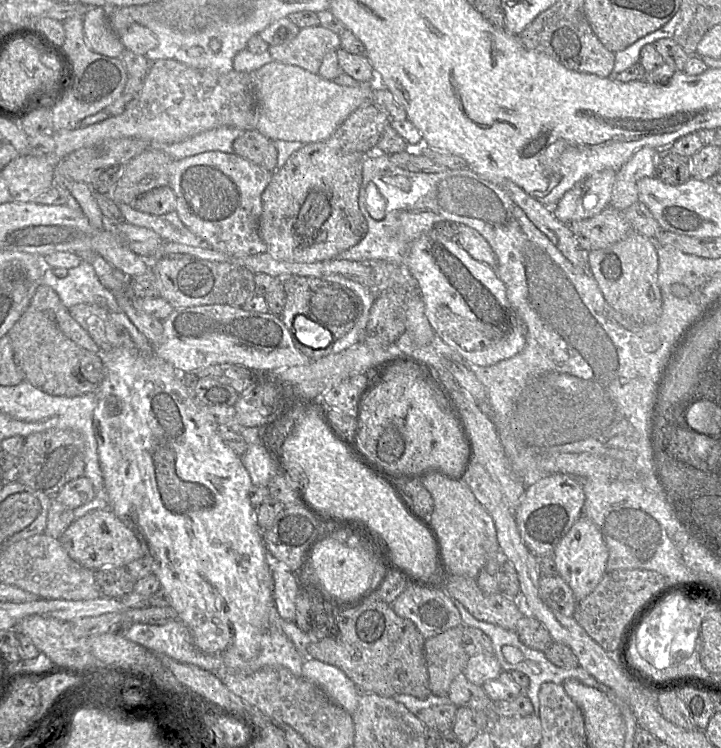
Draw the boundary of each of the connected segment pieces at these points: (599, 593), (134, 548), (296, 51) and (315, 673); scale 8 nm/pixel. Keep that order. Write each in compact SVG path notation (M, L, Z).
M617 570L605 576L584 599L577 601L573 617L586 633L608 653L615 653L622 633L637 611L666 584L666 579L650 570Z
M110 508L96 509L75 519L59 541L73 560L94 571L105 567L126 567L143 557L139 538Z
M320 24L300 28L289 42L269 46L272 59L317 74L326 53L340 47L340 35Z
M305 658L302 677L320 687L327 696L350 714L358 707L361 691L336 666L314 658Z

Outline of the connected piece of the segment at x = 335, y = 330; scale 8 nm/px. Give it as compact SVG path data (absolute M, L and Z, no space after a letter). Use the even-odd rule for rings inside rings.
M292 275L282 280L286 301L279 318L289 330L295 347L310 358L311 362L327 357L332 353L335 342L345 336L358 322L362 314L362 302L360 298L347 287L334 281L327 281L325 278ZM296 316L304 316L328 329L332 334L331 343L324 349L312 349L299 343L295 336L294 320Z

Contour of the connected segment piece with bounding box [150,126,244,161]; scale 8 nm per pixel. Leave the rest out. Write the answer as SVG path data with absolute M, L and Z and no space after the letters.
M222 126L200 132L182 141L161 144L151 142L150 148L168 154L172 161L198 155L208 151L233 153L233 142L244 131L234 127Z

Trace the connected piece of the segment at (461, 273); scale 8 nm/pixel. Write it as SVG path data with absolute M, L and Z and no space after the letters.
M433 228L412 243L404 265L417 281L425 305L425 315L435 336L439 336L467 363L491 366L523 350L526 343L525 327L507 299L504 283L493 268L473 259L456 240L438 234Z

